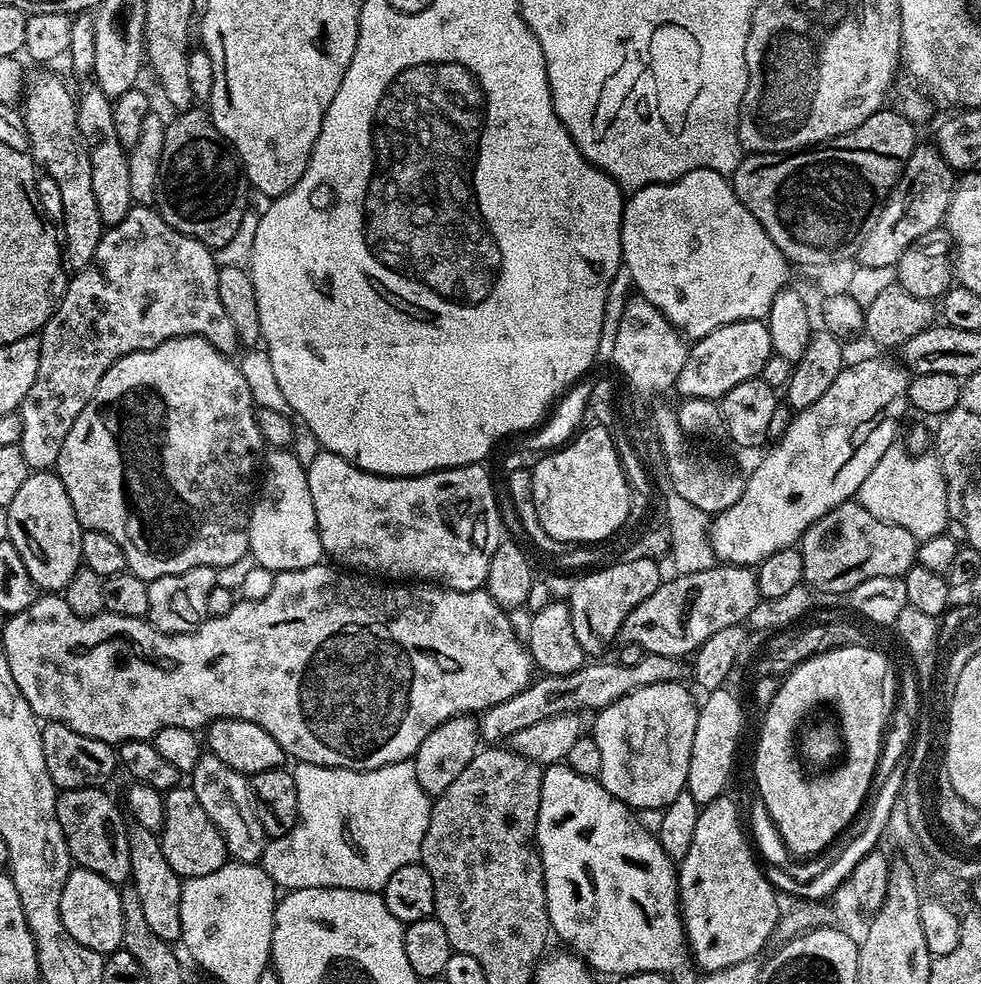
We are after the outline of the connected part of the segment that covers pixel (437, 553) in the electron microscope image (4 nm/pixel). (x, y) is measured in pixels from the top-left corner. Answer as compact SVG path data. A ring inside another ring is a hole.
M317 451L317 456L307 461L310 502L314 502L314 514L318 522L318 534L325 553L333 556L337 565L372 578L387 578L392 582L431 582L436 586L452 589L453 592L475 592L483 589L488 582L488 567L494 550L498 550L502 539L500 533L500 508L496 505L496 492L492 489L492 476L484 469L483 463L467 464L461 468L441 468L439 472L427 472L425 476L376 476L362 468L355 468L333 452Z

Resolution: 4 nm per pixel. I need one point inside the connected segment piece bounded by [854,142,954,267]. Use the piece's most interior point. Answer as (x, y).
(916, 205)

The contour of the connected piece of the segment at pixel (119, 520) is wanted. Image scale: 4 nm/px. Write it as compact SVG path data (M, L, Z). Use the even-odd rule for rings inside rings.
M174 336L156 348L126 354L118 362L114 362L114 366L110 366L110 370L102 374L102 382L98 382L98 390L94 390L90 402L86 402L82 414L78 414L74 426L70 426L70 434L66 434L62 442L62 450L58 454L54 469L56 475L60 477L62 486L66 486L66 494L70 496L81 529L110 534L110 538L114 538L114 542L122 546L122 554L126 554L127 571L147 581L157 580L170 574L182 574L186 570L195 568L224 568L232 563L243 561L249 555L250 512L246 505L254 496L252 471L255 468L257 471L266 448L264 436L259 432L256 421L256 409L250 388L240 372L239 363L235 359L232 361L232 358L214 346L210 346L210 342L206 342L200 336Z

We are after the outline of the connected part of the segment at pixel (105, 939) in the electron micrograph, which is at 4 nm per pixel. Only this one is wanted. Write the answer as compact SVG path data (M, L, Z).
M73 867L62 886L62 926L70 930L74 942L86 946L90 950L107 954L117 952L123 942L123 910L120 901L121 889L110 883L102 874L94 874L94 870Z

